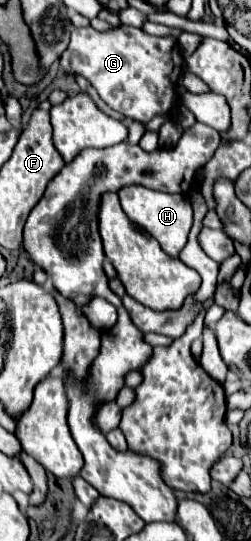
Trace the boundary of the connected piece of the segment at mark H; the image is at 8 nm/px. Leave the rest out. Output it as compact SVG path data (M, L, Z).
M131 185L131 187L123 187L119 191L119 201L121 201L121 209L125 211L125 215L143 231L147 231L149 235L153 235L153 239L159 241L161 249L165 253L169 251L181 251L187 243L189 231L191 231L191 201L189 197L183 195L169 195L169 193L161 193L161 191L153 191L141 185Z

